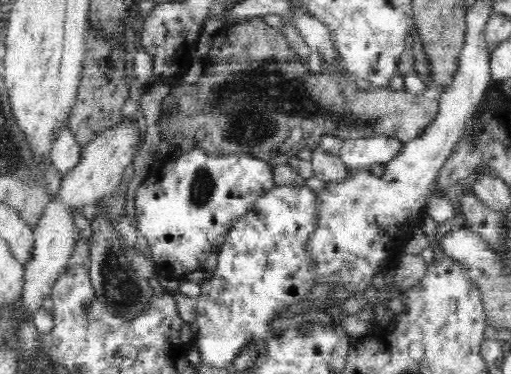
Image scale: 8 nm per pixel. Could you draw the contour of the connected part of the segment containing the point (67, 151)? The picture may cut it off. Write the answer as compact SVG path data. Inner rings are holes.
M67 118L63 119L51 135L50 151L46 155L48 163L57 169L61 182L81 161L83 151L84 145L77 141Z

